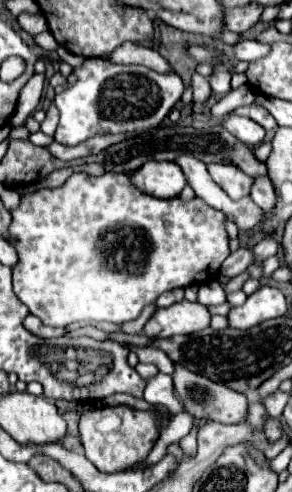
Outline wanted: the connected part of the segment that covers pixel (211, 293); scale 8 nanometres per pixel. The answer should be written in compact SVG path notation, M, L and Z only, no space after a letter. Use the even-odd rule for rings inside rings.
M217 280L211 282L203 282L199 286L199 302L205 306L215 306L215 304L223 304L225 302L225 292L223 292L223 284Z

